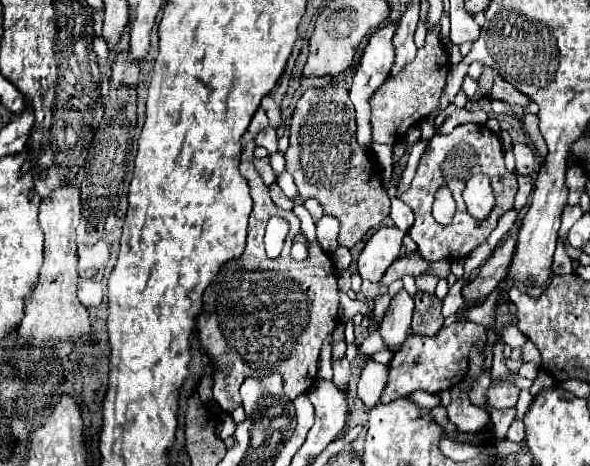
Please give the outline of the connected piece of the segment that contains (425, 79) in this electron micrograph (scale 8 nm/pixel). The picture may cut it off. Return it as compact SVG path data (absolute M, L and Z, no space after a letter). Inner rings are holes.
M429 30L425 46L417 50L413 62L409 62L397 76L385 80L385 84L371 96L371 124L373 124L373 142L393 146L403 140L405 130L425 116L429 116L437 106L443 94L445 76L449 72L449 56L439 42L437 30Z

